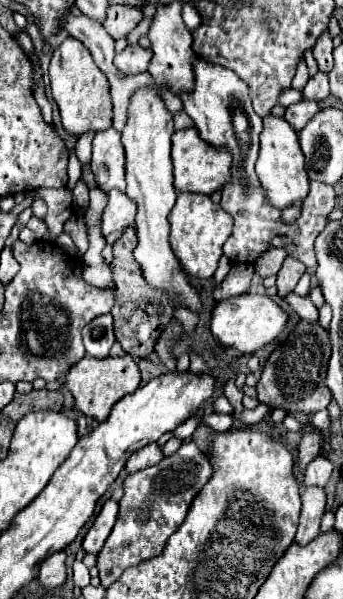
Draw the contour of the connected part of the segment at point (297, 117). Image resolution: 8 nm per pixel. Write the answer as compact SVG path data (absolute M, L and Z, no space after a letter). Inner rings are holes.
M302 99L302 101L298 101L298 103L290 105L290 107L286 107L284 119L286 119L296 131L300 131L300 129L304 129L304 125L314 117L316 111L320 111L320 107L318 107L316 101Z

